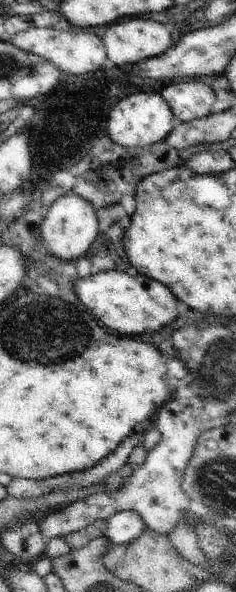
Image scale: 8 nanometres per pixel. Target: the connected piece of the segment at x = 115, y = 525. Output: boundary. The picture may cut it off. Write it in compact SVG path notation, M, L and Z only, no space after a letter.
M131 510L118 512L106 521L106 537L112 542L113 546L133 542L147 529L144 518Z

